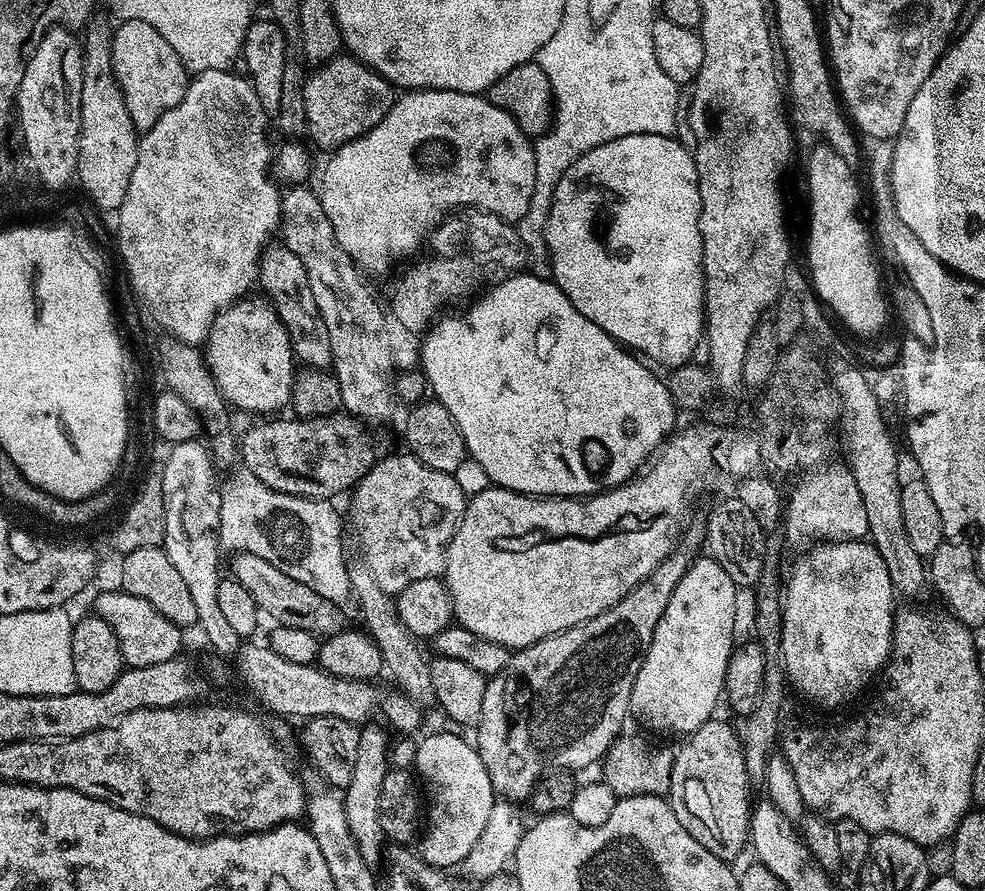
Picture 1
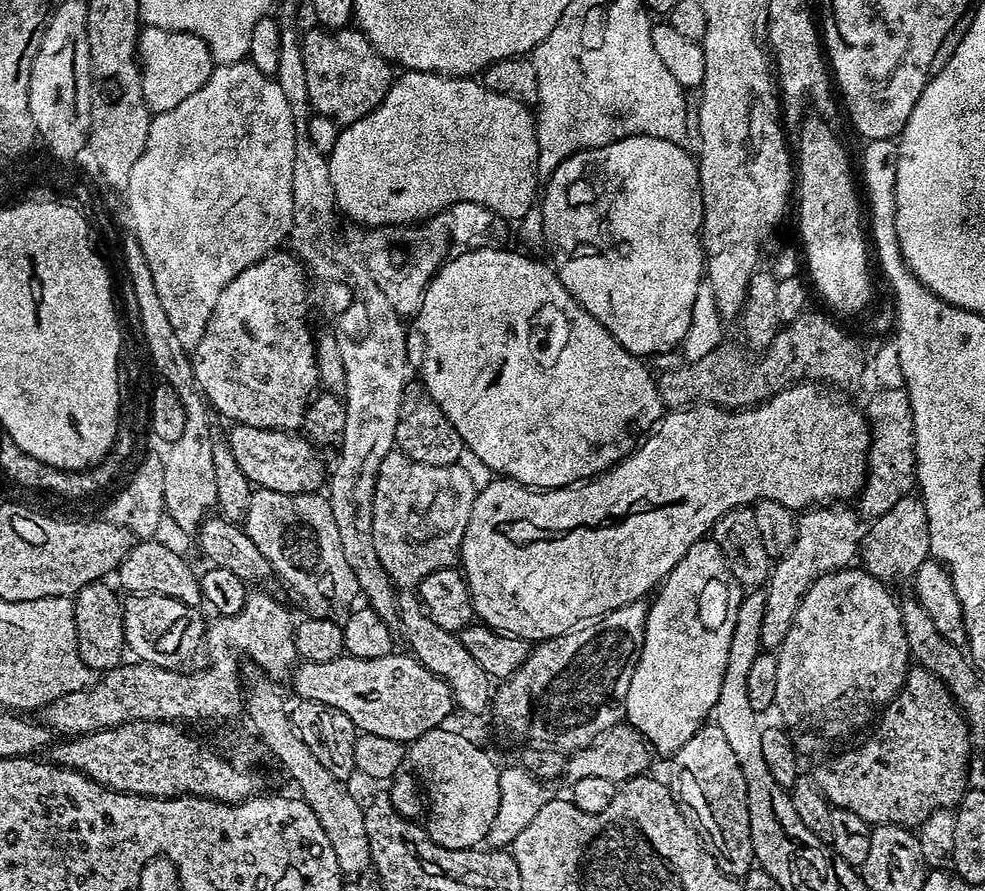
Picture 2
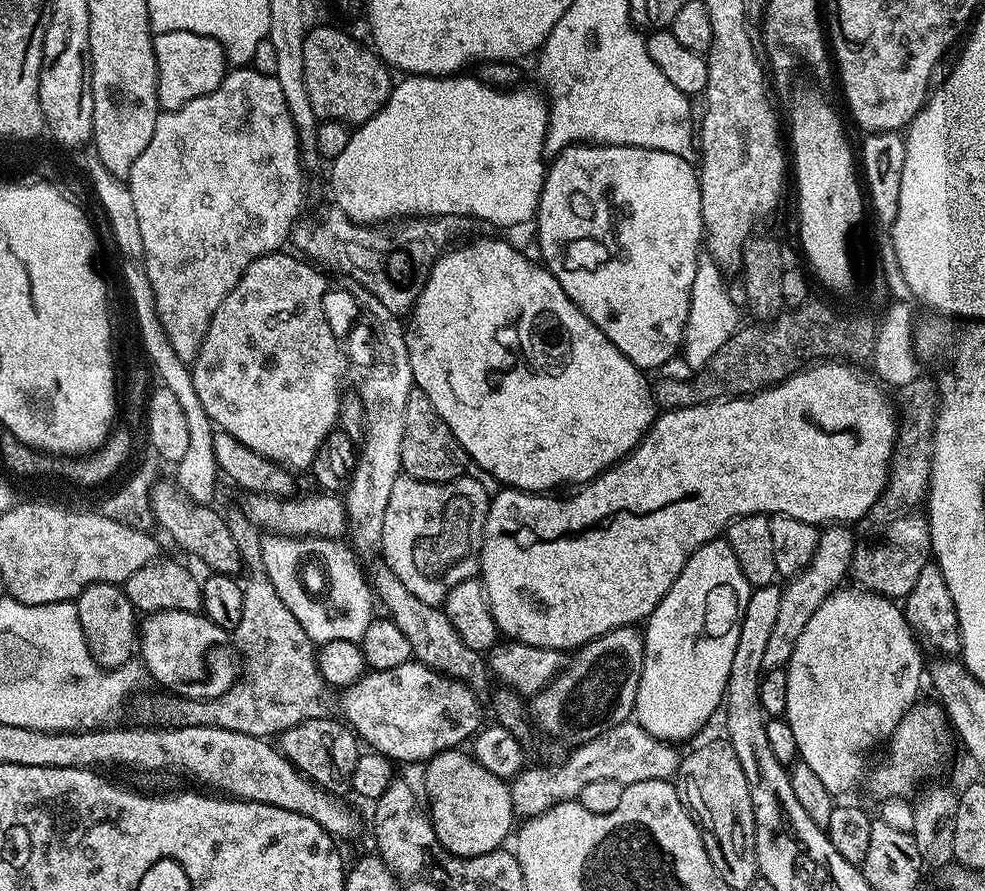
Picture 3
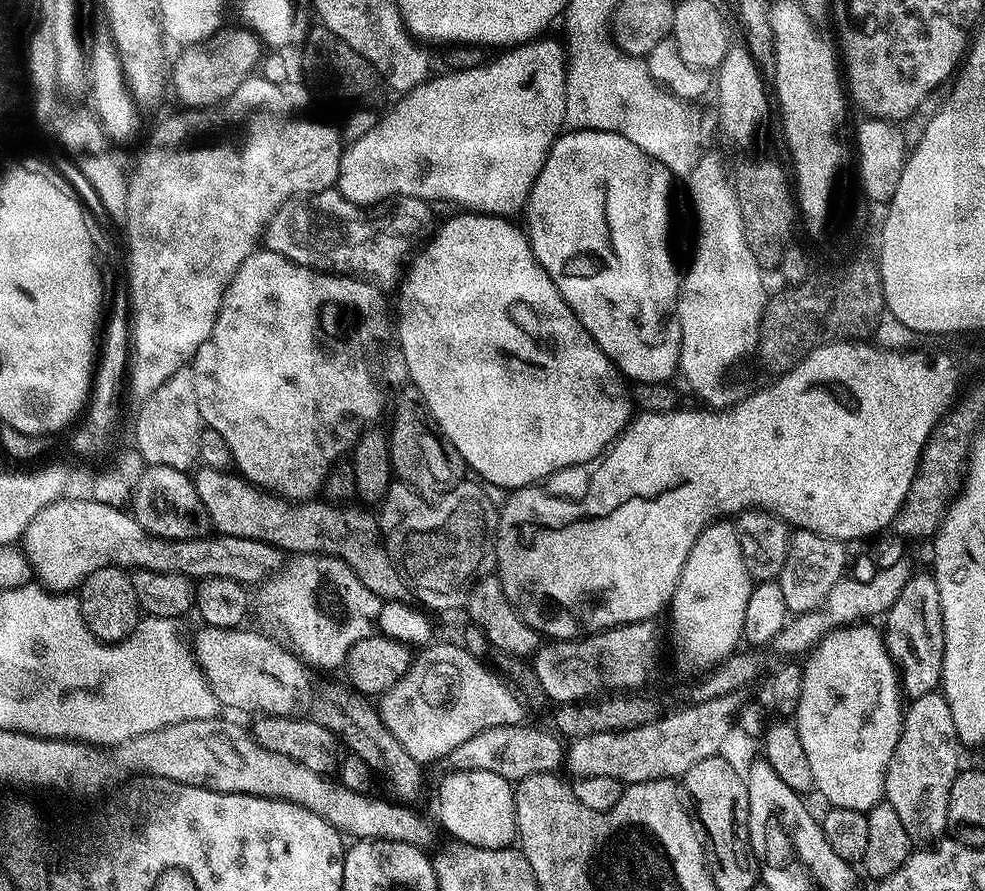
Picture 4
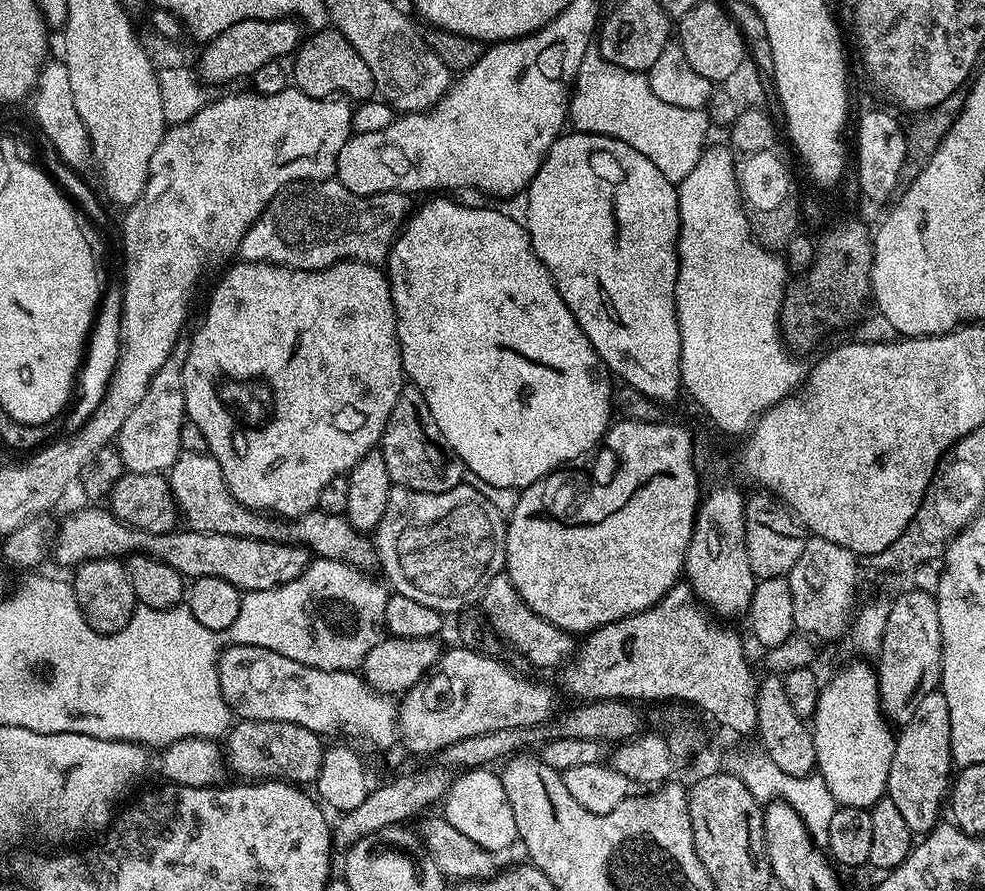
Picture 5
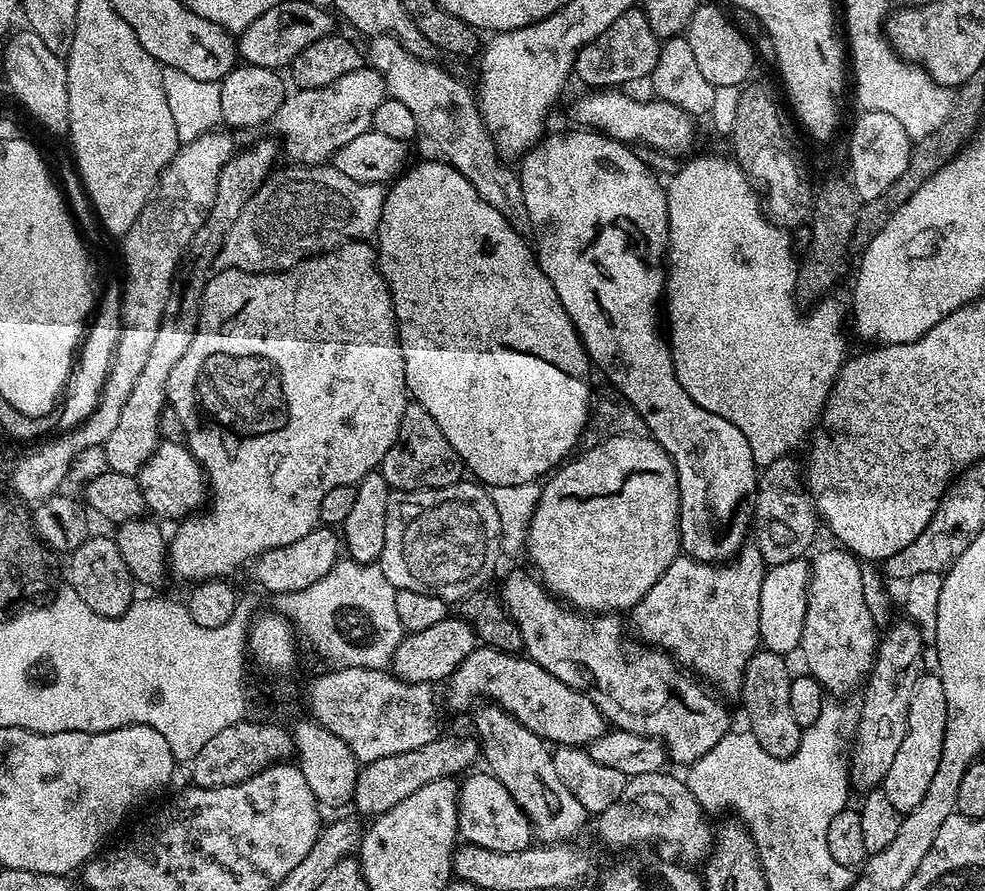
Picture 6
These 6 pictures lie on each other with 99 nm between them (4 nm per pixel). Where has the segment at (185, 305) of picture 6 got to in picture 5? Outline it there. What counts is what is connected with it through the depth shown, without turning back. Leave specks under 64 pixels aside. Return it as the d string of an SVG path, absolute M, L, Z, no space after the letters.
M181 338L176 341L174 350L166 362L162 362L162 370L154 374L146 395L138 406L126 418L118 437L118 451L125 469L138 474L151 472L167 473L179 458L182 447L182 428L186 421L184 410L184 367L188 357L189 341Z

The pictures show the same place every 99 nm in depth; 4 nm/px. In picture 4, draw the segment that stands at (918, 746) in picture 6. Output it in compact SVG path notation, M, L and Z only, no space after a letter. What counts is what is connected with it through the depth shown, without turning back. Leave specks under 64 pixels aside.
M943 691L922 694L922 698L912 700L909 705L898 746L894 746L894 754L886 770L884 791L886 803L898 814L902 826L906 826L906 834L917 845L928 846L949 831L950 786L954 786L956 773L962 768L962 745L954 726L954 714L950 714Z

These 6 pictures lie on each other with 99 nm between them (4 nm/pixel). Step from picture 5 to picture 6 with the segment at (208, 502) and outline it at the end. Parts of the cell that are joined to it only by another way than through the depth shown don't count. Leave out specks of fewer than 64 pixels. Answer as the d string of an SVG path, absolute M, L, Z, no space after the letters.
M161 439L152 457L141 466L138 479L145 509L156 518L165 516L175 522L183 521L189 514L199 513L210 496L204 469L194 459L191 450L180 442Z

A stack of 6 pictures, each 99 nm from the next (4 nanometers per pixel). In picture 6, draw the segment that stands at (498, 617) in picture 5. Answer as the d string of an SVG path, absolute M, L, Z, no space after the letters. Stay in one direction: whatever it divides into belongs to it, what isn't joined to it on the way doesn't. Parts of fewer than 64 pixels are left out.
M531 571L528 572L510 573L504 580L504 589L498 592L522 634L527 659L542 666L542 670L554 674L558 682L566 682L566 686L585 692L613 729L621 728L630 734L653 736L662 741L671 763L673 760L676 764L691 766L698 758L702 758L702 754L714 750L714 746L722 742L733 724L724 709L725 701L719 695L713 694L699 679L682 670L667 652L641 646L635 639L627 640L619 615L581 614L561 603Z

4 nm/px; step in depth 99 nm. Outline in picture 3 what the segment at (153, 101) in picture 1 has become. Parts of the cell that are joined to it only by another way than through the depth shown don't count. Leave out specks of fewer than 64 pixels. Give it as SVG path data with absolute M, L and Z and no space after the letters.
M157 32L152 45L158 66L156 97L165 112L173 112L196 98L202 98L221 88L230 65L224 48L212 36L199 36L193 32Z

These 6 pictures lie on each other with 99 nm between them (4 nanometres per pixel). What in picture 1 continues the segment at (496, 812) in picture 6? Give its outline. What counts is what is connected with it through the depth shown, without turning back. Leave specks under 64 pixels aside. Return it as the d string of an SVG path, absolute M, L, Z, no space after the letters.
M436 732L433 736L422 739L416 745L415 771L419 779L426 785L426 792L432 795L432 804L426 808L426 827L422 832L422 839L418 844L418 851L427 864L433 864L436 868L452 870L452 867L463 865L466 854L474 850L474 842L486 830L486 822L490 819L490 810L498 799L494 786L490 780L490 774L482 762L475 743L463 740L452 732Z

